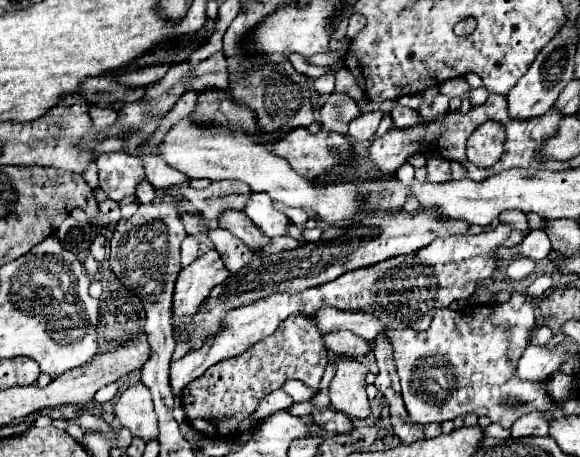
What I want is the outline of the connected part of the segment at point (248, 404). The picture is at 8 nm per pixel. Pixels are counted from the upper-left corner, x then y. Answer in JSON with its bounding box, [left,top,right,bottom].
[182,313,328,437]

